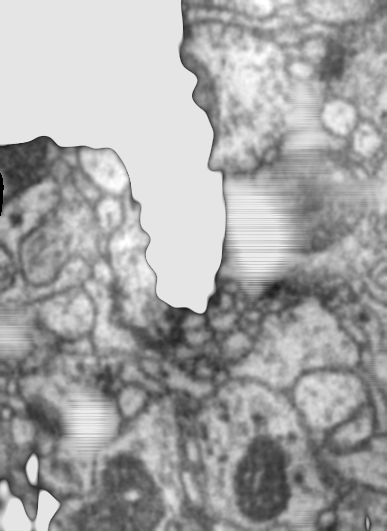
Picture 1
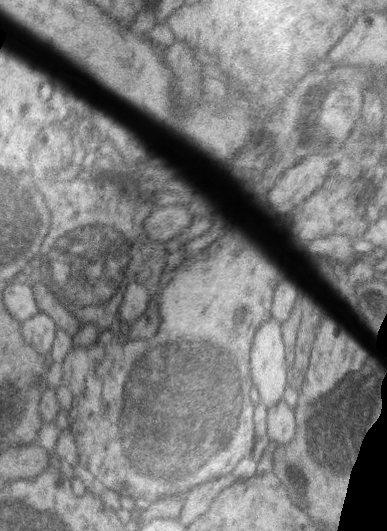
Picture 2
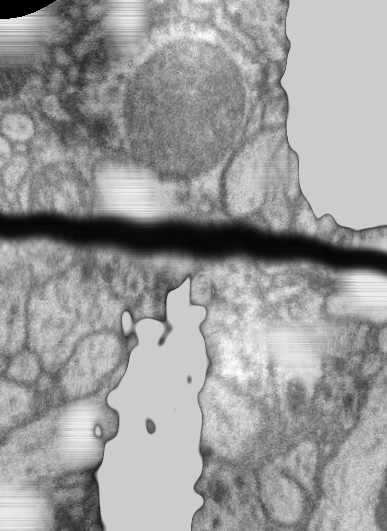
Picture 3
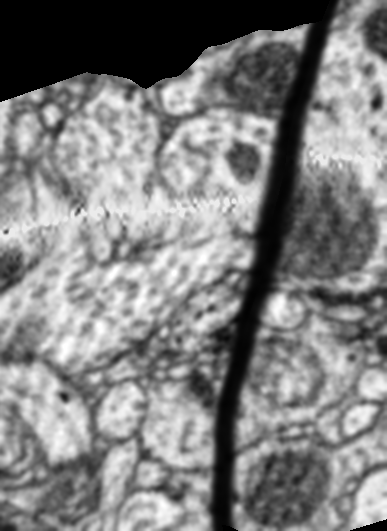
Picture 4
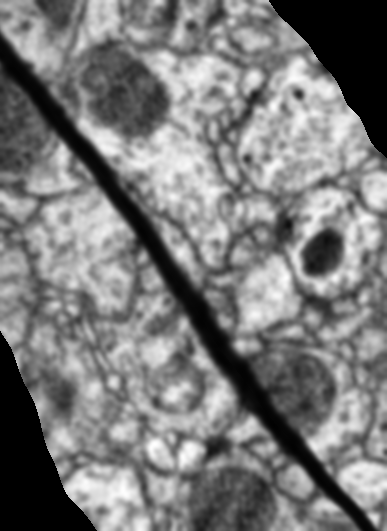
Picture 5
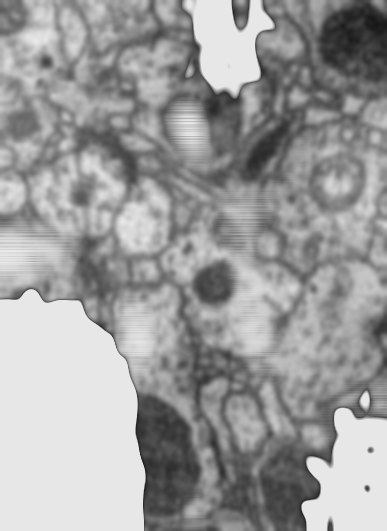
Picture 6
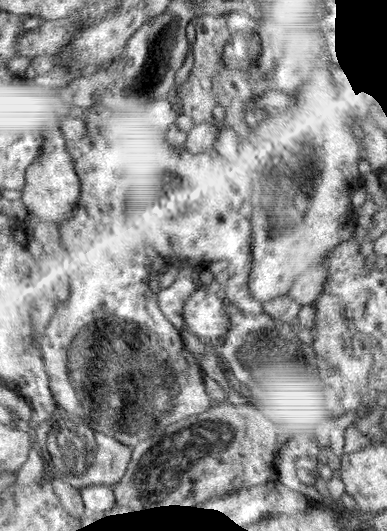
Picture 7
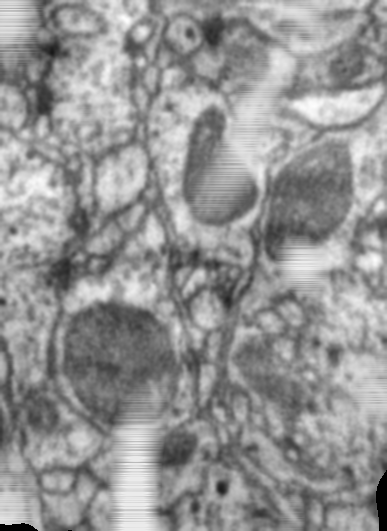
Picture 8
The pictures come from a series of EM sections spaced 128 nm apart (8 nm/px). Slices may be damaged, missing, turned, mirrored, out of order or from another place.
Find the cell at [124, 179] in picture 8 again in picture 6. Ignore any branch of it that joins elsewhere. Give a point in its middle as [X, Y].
[145, 227]

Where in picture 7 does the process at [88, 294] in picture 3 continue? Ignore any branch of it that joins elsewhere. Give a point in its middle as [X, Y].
[305, 163]

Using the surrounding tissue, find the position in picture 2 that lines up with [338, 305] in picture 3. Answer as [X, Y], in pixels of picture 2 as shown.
[338, 225]

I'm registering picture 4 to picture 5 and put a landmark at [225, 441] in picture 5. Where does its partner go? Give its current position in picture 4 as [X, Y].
[380, 341]

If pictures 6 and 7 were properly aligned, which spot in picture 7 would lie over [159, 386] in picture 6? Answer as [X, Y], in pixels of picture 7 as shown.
[118, 307]

